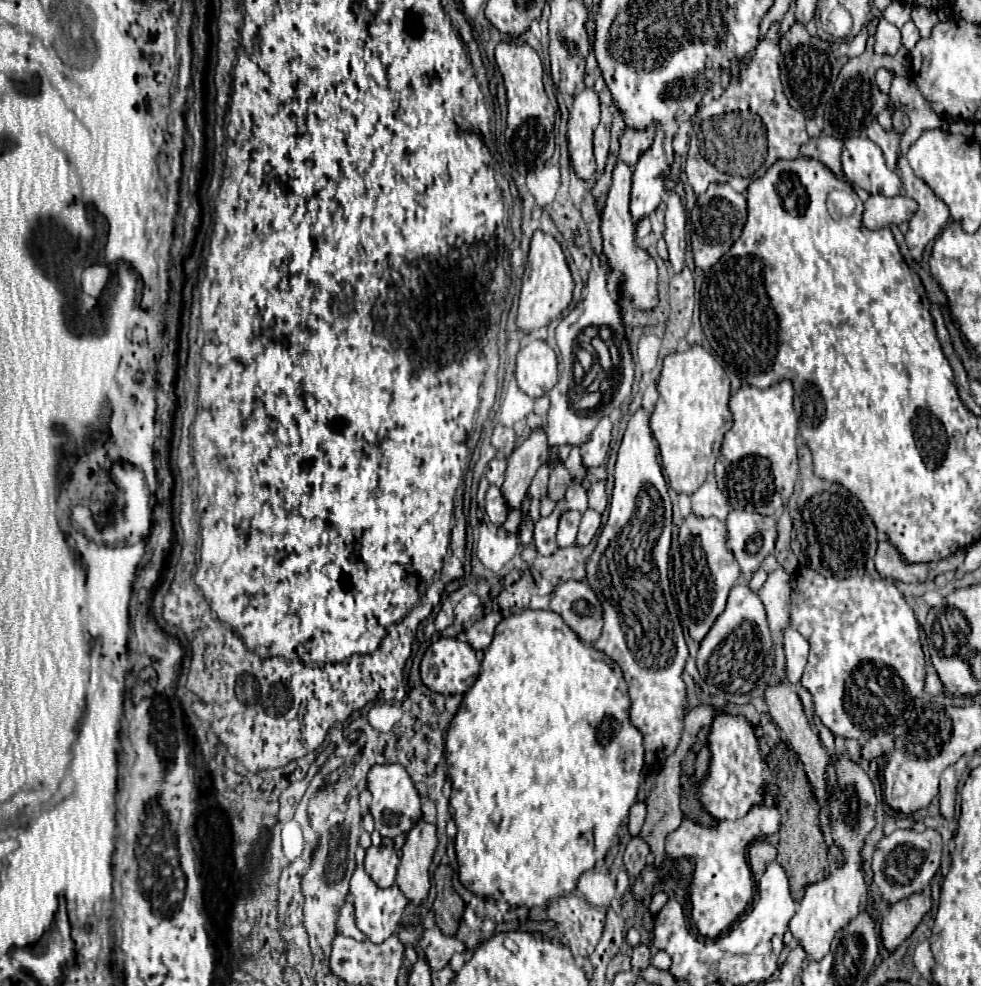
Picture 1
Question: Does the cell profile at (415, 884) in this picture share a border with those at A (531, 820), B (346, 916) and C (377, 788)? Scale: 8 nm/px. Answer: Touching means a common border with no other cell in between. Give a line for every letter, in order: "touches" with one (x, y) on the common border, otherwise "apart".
A: apart
B: apart
C: touches (413, 826)

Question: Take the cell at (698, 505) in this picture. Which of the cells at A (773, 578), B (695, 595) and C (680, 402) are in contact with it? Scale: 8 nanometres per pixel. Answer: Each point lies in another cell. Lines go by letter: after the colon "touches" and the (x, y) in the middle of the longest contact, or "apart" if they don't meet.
A: apart
B: touches (708, 516)
C: touches (702, 483)

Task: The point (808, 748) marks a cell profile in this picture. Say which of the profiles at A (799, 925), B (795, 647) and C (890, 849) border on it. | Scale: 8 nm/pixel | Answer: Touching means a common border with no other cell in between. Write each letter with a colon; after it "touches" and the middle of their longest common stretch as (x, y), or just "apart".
A: touches (826, 781)
B: touches (789, 682)
C: apart

